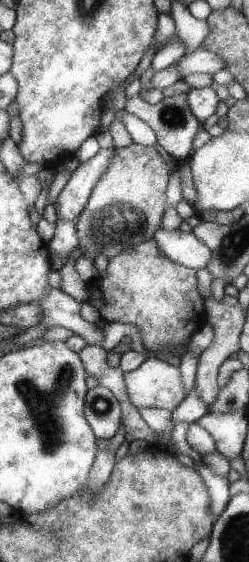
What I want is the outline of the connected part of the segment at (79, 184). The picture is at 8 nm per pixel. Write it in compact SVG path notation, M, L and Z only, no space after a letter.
M116 148L99 149L87 161L80 163L54 204L58 219L76 221L88 202L92 187L109 167Z

